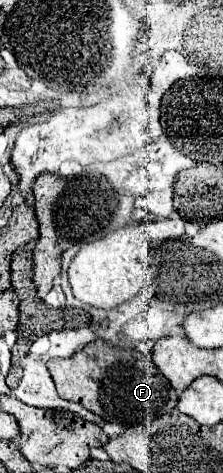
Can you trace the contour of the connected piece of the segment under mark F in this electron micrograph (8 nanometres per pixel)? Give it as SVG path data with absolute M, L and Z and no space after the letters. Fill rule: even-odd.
M105 340L87 344L71 358L49 360L47 368L61 398L81 402L81 406L107 422L133 426L169 414L177 406L177 392L157 372L151 358L137 350L115 348Z

